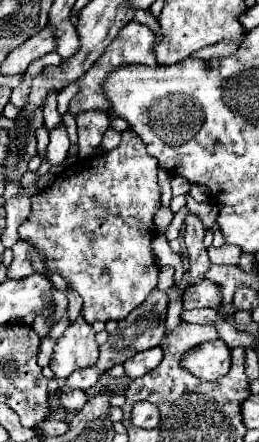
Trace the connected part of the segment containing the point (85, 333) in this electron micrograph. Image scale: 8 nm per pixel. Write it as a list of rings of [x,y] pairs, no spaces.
[[[82,317],[68,325],[64,335],[58,339],[54,347],[54,359],[50,369],[56,377],[68,377],[72,371],[80,367],[94,365],[98,359],[98,343],[94,339],[94,329]]]

